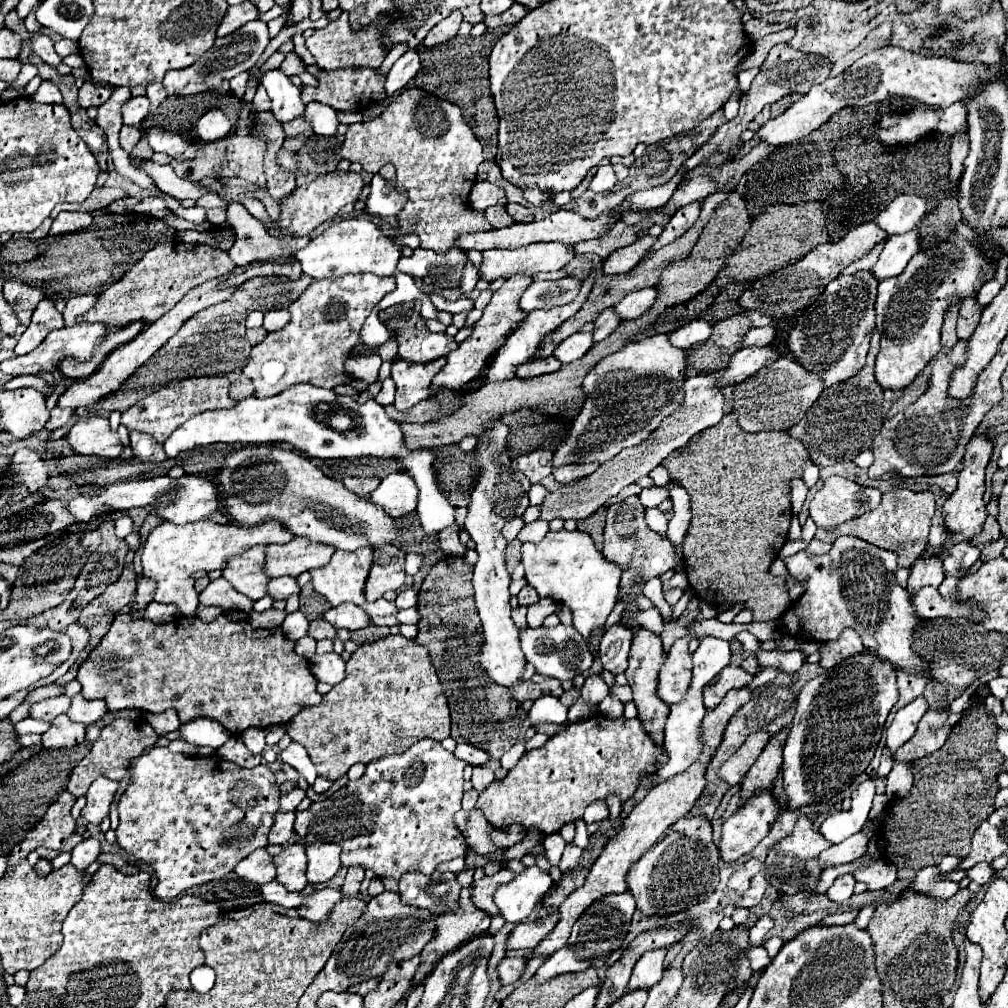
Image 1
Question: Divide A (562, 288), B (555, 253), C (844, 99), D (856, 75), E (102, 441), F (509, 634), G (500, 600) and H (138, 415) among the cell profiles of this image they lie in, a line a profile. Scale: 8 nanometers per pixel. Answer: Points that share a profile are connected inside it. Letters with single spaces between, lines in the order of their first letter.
A
B
C D
E
F G
H

